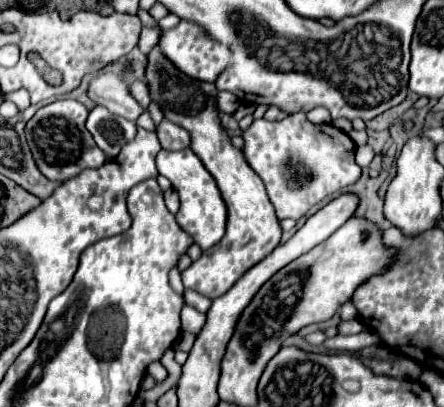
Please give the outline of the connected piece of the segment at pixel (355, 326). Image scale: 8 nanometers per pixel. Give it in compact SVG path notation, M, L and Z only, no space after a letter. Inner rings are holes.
M351 319L351 321L341 321L339 323L339 335L355 335L355 333L361 333L365 327L361 321L357 319Z

